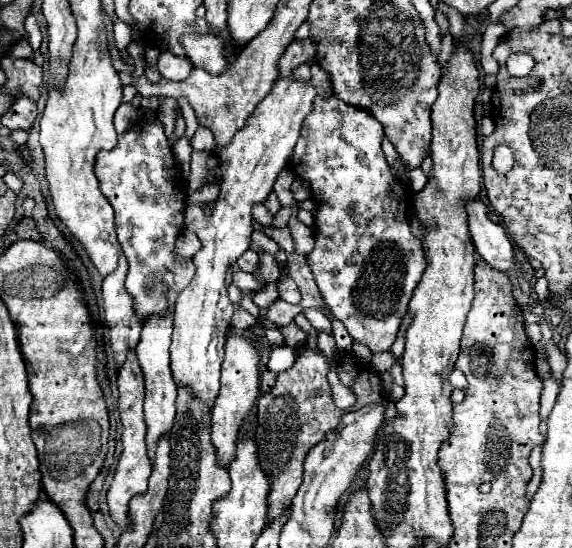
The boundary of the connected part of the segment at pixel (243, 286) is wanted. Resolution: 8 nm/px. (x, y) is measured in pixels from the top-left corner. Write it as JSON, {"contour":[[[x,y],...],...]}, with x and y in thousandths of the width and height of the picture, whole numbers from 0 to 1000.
{"contour":[[[421,493],[407,500],[406,515],[423,531],[435,529],[441,533],[451,533],[460,524],[441,500]]]}

